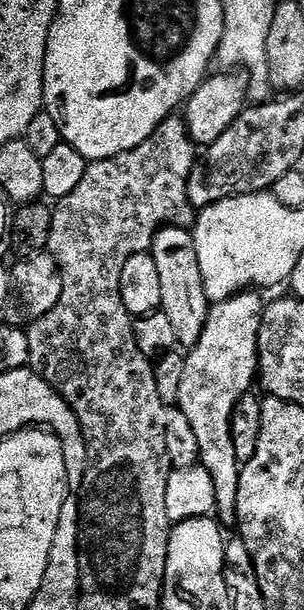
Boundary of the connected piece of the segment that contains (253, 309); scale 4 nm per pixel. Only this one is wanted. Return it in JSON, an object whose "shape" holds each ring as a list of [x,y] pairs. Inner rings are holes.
{"shape":[[[256,290],[241,291],[221,303],[212,304],[209,316],[203,325],[203,333],[194,347],[188,348],[185,355],[185,368],[183,369],[183,385],[179,387],[179,397],[176,406],[191,423],[192,432],[195,433],[199,445],[200,466],[211,473],[215,481],[217,494],[216,514],[222,524],[236,524],[237,521],[237,494],[239,493],[239,477],[242,464],[237,462],[235,441],[231,435],[233,410],[243,396],[250,394],[252,385],[258,378],[257,369],[257,338],[261,333],[261,319],[265,316],[266,300],[261,300]]]}

